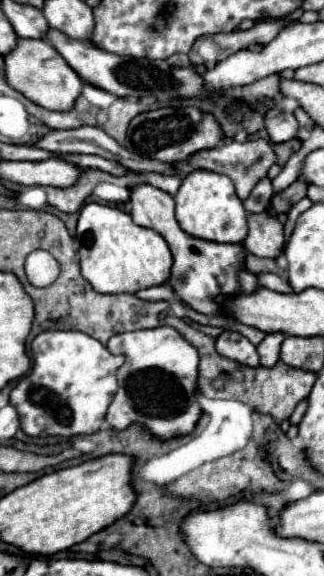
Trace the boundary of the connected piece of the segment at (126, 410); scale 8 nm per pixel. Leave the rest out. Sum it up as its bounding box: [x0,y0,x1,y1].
[106,326,202,440]

